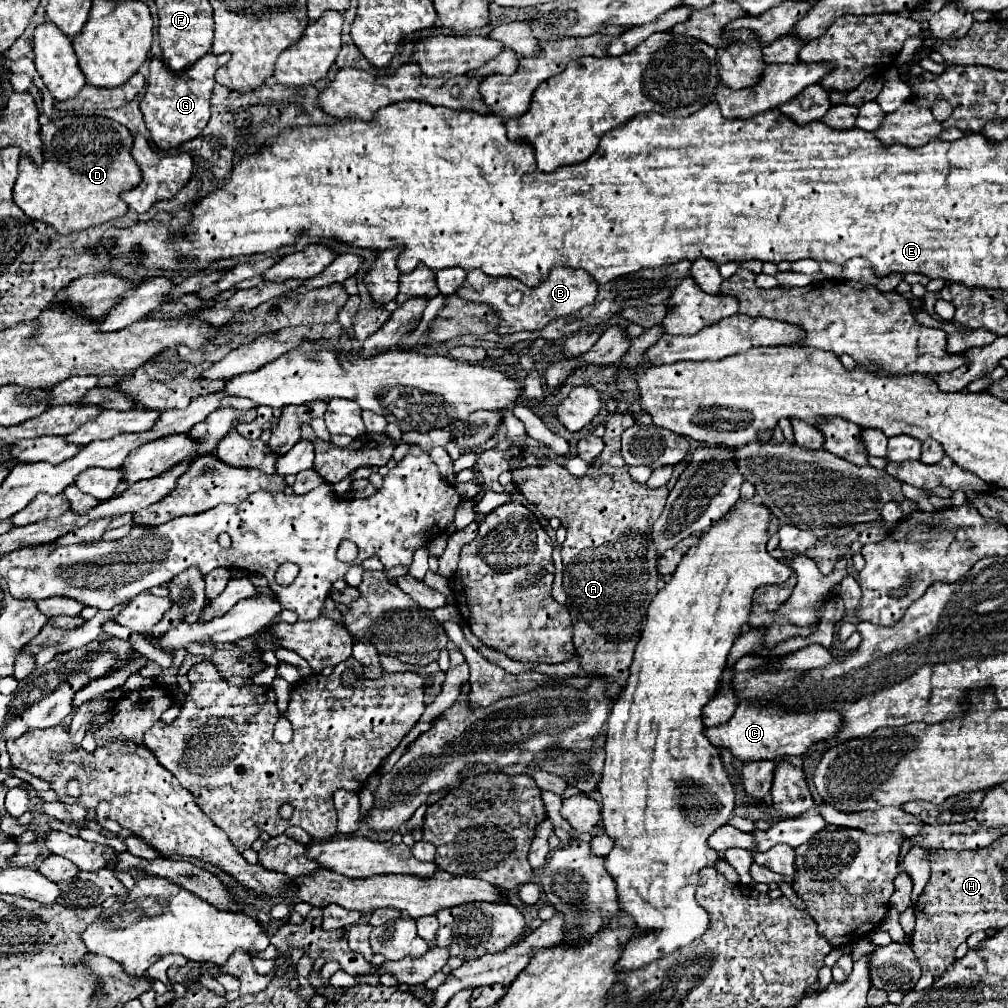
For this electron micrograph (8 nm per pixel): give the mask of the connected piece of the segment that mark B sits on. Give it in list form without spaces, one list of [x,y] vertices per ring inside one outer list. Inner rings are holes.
[[[554,266],[554,270],[550,270],[550,274],[536,288],[528,288],[526,284],[514,278],[490,278],[482,270],[472,270],[468,272],[462,288],[456,290],[460,298],[488,304],[498,314],[500,318],[500,326],[496,330],[498,334],[512,334],[520,330],[528,330],[528,332],[542,330],[548,322],[560,316],[574,314],[584,306],[594,304],[596,292],[598,292],[598,284],[586,270],[560,268],[560,266]]]

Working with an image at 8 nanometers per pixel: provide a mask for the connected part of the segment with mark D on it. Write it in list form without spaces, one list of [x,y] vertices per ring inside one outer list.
[[[64,116],[42,126],[40,138],[44,140],[44,164],[36,166],[30,158],[22,156],[18,164],[18,180],[14,184],[14,202],[26,216],[54,226],[60,234],[72,234],[114,218],[122,218],[128,212],[128,206],[122,202],[120,194],[134,188],[140,182],[142,172],[130,154],[132,134],[126,126],[104,116]]]

